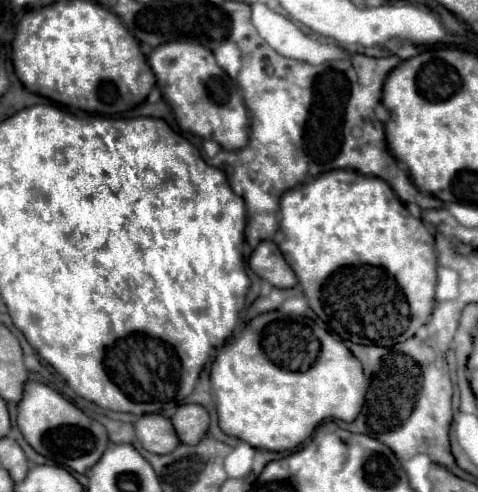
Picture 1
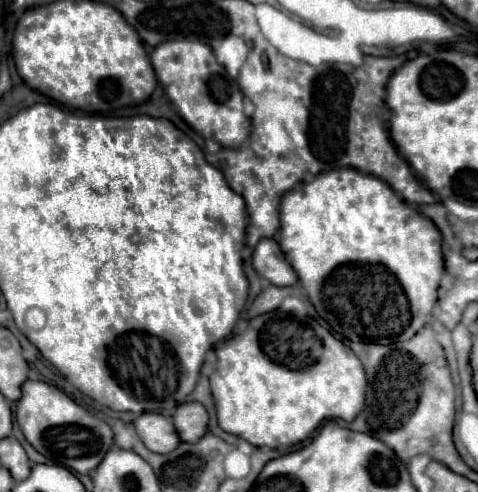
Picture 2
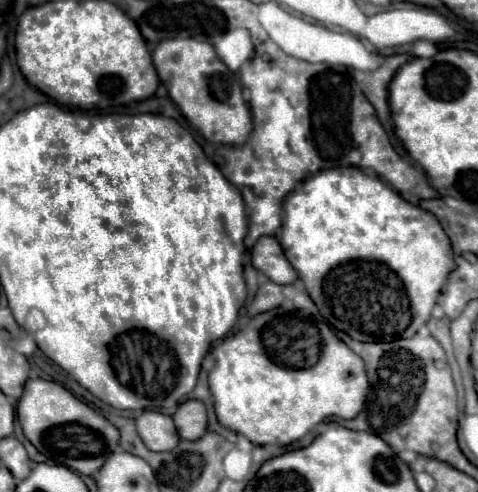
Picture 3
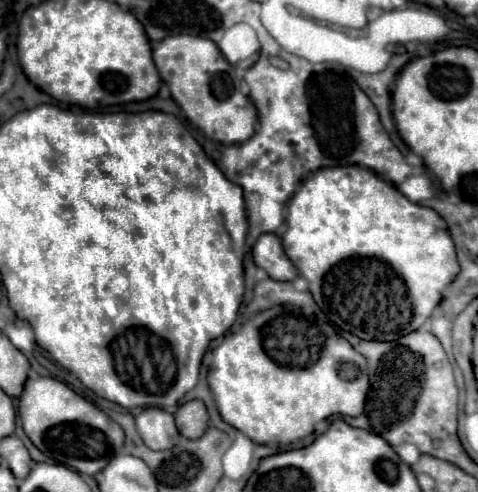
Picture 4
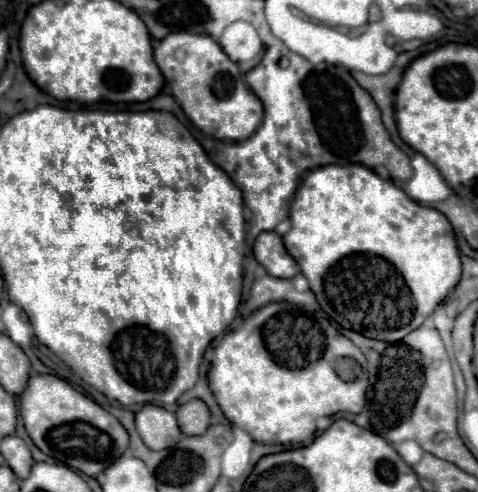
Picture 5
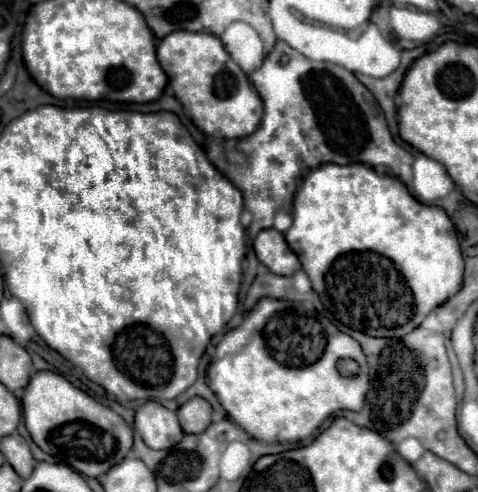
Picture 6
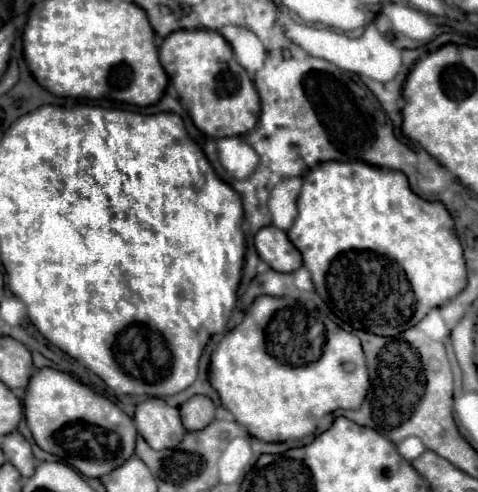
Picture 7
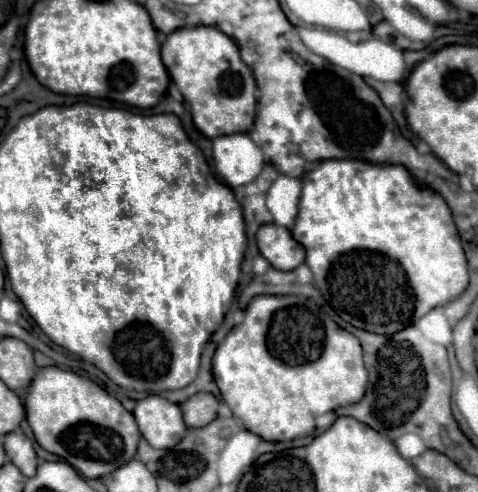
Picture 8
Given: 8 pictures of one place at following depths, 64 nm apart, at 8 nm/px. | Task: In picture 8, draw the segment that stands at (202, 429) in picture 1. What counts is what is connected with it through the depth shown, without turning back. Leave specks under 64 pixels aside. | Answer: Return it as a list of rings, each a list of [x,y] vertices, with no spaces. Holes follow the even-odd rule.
[[[198,392],[198,394],[190,396],[186,402],[180,404],[180,408],[184,412],[186,426],[188,428],[202,428],[202,426],[210,424],[216,418],[218,404],[220,402],[208,392]]]

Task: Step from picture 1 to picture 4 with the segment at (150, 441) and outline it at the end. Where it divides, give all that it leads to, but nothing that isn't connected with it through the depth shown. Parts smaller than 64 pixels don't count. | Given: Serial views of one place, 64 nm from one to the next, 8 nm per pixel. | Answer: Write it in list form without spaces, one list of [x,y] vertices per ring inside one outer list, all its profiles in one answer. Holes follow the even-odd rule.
[[[144,408],[136,416],[136,430],[144,444],[152,450],[168,450],[176,446],[180,438],[174,416],[162,408]]]

